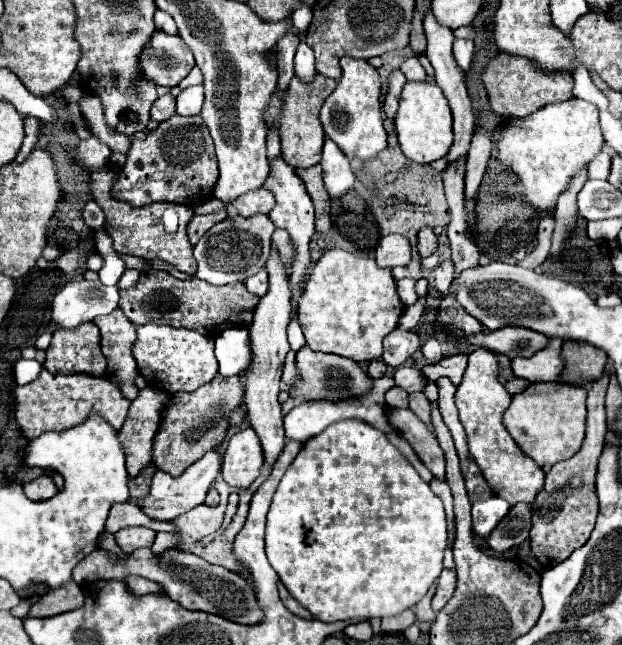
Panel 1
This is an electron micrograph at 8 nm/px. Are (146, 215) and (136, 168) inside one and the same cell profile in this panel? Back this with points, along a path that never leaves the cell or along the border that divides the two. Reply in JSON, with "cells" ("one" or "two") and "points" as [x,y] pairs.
{"cells":"two","points":[[119,167],[120,178],[115,182],[112,189],[113,198],[129,202],[129,204],[138,207],[154,204],[155,202],[184,204],[185,206]]}

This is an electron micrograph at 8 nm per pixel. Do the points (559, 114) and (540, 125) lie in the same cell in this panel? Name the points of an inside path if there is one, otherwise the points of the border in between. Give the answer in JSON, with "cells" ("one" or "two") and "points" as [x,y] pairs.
{"cells":"one","points":[[549,120]]}

